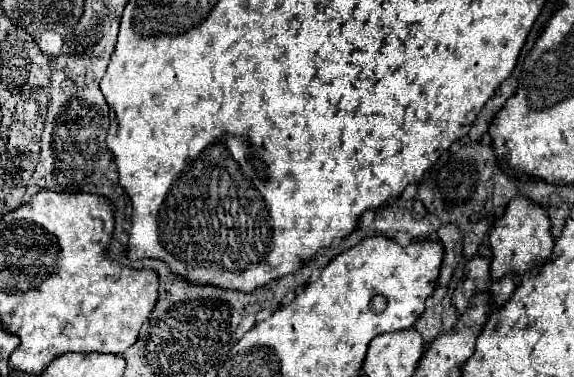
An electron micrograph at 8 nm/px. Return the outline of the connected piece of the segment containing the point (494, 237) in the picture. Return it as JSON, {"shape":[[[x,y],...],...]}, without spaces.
{"shape":[[[519,195],[505,207],[503,217],[495,221],[495,227],[489,233],[489,245],[493,251],[493,261],[491,261],[493,279],[501,279],[507,273],[521,275],[551,255],[553,249],[551,221],[547,219],[543,207],[535,207],[531,199]]]}

